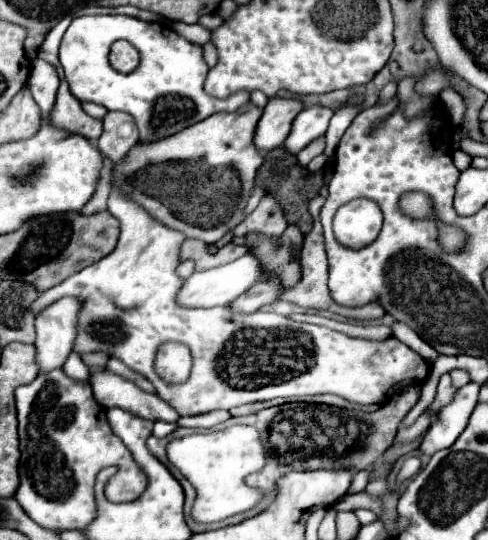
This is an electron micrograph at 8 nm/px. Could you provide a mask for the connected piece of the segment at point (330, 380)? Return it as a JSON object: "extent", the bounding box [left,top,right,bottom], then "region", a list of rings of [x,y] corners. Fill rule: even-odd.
{"extent":[34,188,430,416],"region":[[[112,188],[108,198],[108,212],[120,220],[122,232],[118,246],[98,260],[64,280],[62,284],[42,292],[34,302],[34,314],[44,306],[56,302],[62,296],[78,296],[84,300],[84,310],[80,312],[80,330],[74,344],[74,352],[94,352],[102,350],[110,356],[120,358],[132,370],[144,374],[156,388],[156,394],[166,400],[180,416],[206,414],[212,410],[230,410],[258,400],[272,400],[278,396],[306,396],[306,394],[336,394],[352,404],[384,404],[394,392],[404,390],[406,386],[422,384],[430,376],[430,362],[416,354],[412,348],[402,344],[398,338],[390,336],[386,340],[364,340],[350,338],[342,332],[330,330],[326,326],[294,322],[286,316],[274,312],[252,312],[236,314],[228,306],[214,308],[186,308],[176,302],[176,294],[184,284],[184,278],[176,274],[180,264],[180,246],[184,234],[164,226],[154,220],[142,206],[138,206],[128,194]],[[162,342],[182,342],[192,350],[192,376],[182,384],[170,384],[162,380],[154,370],[154,360],[158,346]]]}

